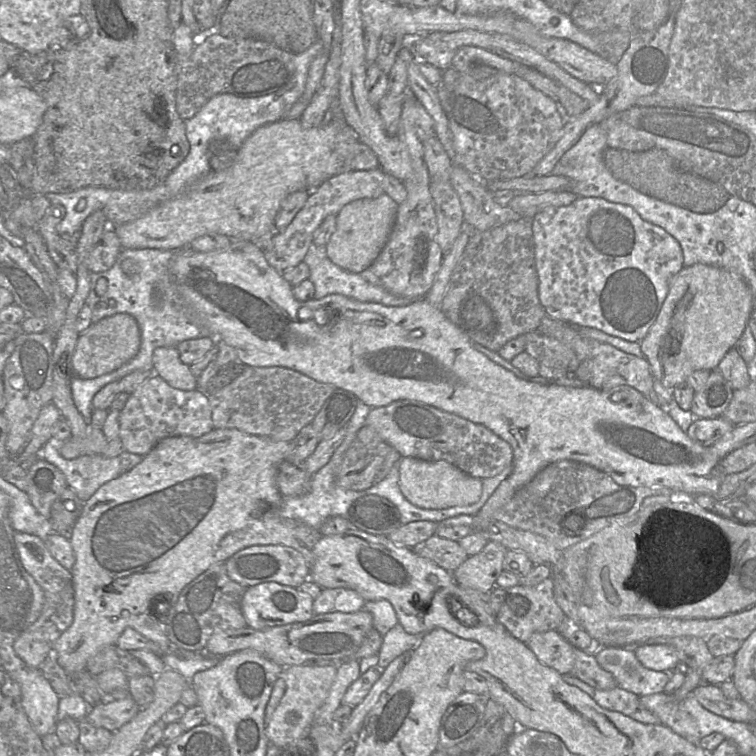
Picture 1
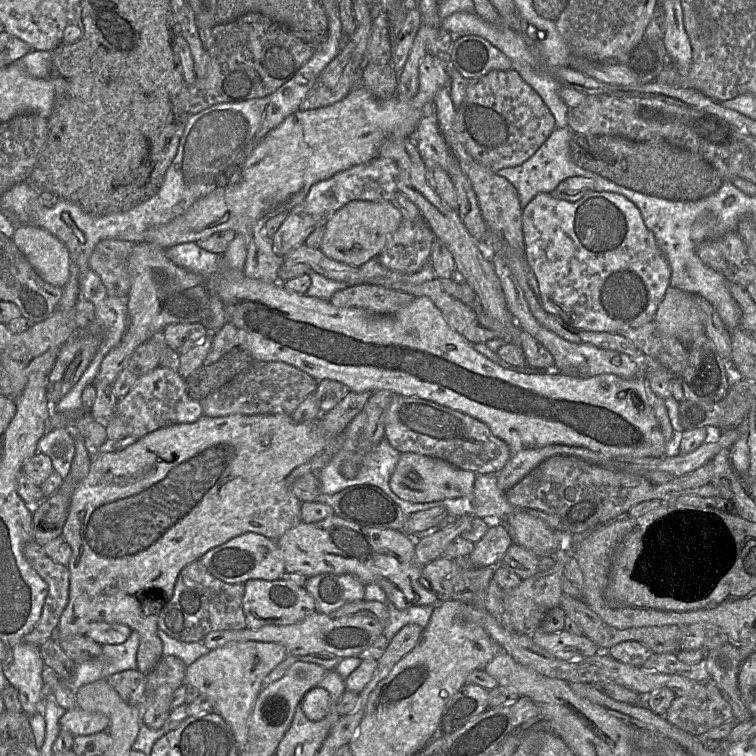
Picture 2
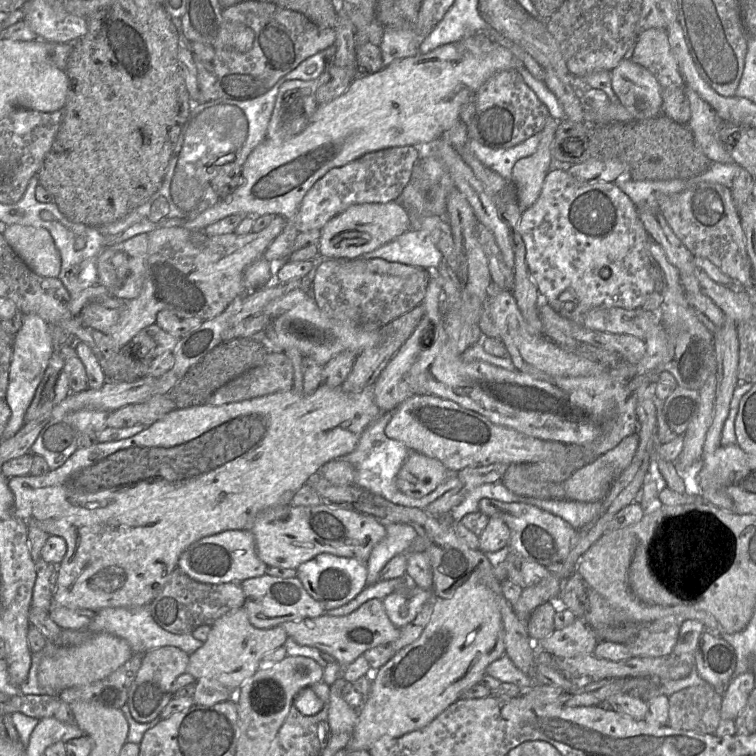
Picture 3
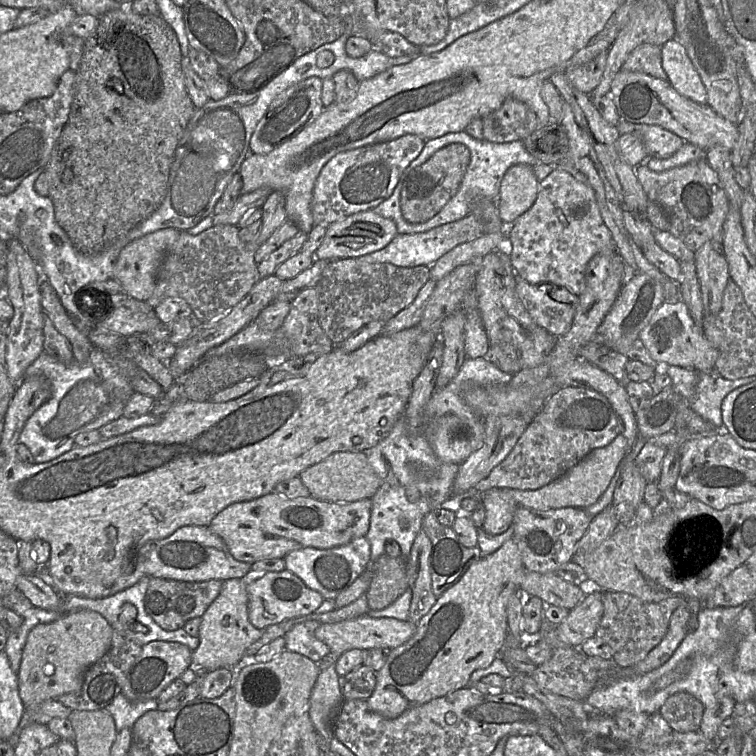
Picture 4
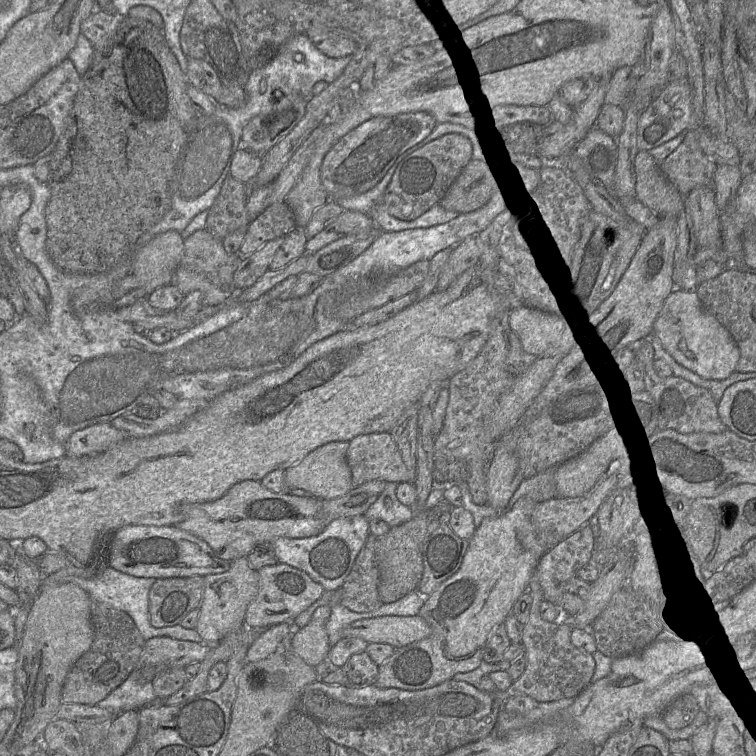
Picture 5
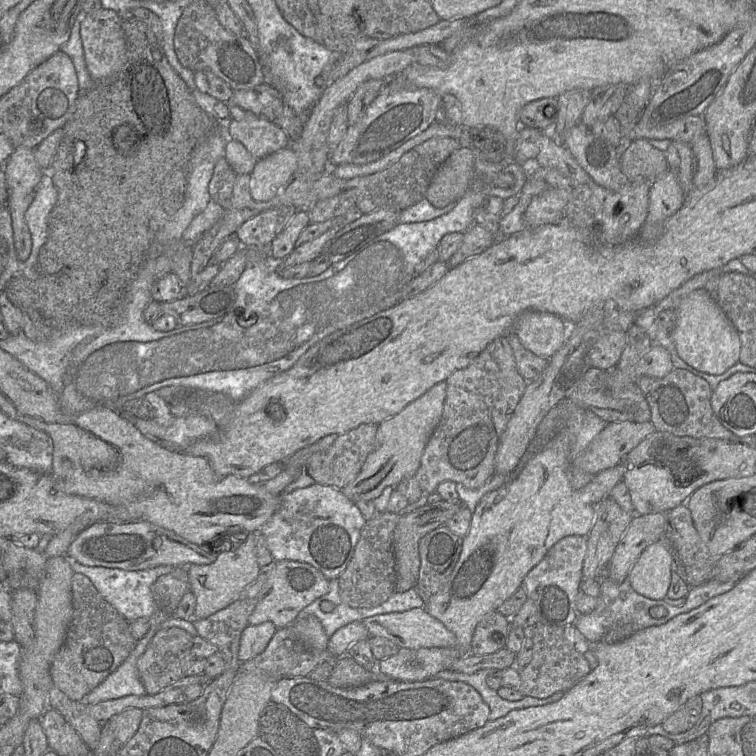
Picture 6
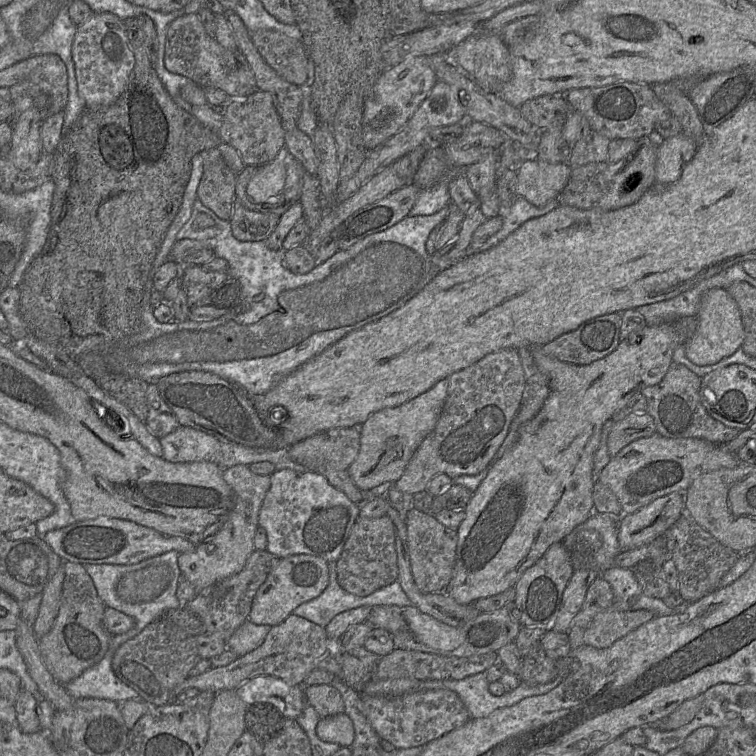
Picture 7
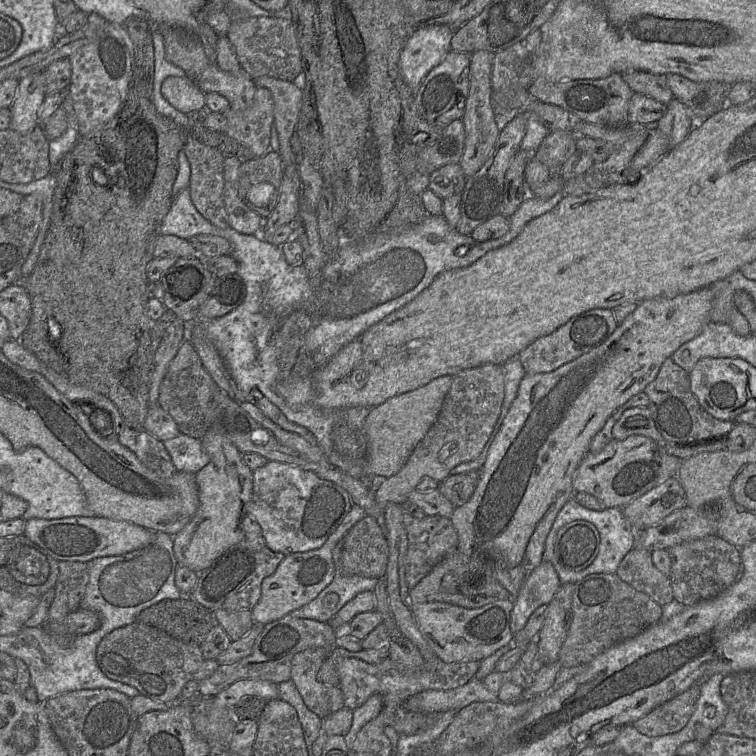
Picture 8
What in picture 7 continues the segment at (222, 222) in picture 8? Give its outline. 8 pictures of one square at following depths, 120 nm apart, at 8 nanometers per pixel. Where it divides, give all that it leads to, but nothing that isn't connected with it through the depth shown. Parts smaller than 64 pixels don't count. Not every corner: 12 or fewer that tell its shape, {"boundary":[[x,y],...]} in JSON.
{"boundary":[[217,147],[200,152],[197,198],[230,220],[235,174]]}

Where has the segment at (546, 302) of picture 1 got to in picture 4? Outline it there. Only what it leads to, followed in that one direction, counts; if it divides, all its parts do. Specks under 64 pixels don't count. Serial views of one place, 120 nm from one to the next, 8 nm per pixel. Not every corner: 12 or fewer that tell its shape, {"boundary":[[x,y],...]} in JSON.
{"boundary":[[556,165],[507,226],[515,273],[579,295],[617,251],[594,190]]}

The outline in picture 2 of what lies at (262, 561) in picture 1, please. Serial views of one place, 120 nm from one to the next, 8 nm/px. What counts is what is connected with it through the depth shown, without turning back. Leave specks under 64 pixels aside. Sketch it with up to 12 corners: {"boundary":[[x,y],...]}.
{"boundary":[[253,532],[210,549],[199,561],[229,584],[279,580],[277,541]]}

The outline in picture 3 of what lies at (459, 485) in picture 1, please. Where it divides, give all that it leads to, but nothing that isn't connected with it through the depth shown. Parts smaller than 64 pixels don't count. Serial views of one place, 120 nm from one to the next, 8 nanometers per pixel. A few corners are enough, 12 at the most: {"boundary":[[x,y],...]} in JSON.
{"boundary":[[412,451],[396,477],[406,496],[422,498],[452,473]]}

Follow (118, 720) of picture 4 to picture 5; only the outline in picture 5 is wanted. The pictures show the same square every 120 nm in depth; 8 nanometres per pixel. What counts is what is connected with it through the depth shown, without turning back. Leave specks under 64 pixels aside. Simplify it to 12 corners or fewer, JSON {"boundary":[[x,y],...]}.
{"boundary":[[134,669],[97,706],[116,715],[155,701],[152,683]]}

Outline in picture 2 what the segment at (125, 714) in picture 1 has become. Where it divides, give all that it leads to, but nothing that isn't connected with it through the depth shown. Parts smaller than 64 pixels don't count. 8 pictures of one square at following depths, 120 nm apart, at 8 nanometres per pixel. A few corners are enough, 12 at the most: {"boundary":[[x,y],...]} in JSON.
{"boundary":[[76,706],[60,719],[74,737],[106,731],[109,718]]}

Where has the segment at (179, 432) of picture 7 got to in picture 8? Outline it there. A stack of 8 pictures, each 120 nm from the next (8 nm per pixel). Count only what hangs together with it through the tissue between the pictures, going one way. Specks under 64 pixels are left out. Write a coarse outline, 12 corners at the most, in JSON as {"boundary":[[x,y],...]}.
{"boundary":[[198,438],[164,441],[174,467],[195,474],[210,460]]}

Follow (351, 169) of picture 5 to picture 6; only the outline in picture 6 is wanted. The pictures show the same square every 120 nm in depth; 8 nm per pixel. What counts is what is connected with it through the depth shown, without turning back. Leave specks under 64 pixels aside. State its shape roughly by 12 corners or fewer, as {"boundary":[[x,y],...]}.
{"boundary":[[385,84],[330,155],[385,157],[438,120],[441,95]]}

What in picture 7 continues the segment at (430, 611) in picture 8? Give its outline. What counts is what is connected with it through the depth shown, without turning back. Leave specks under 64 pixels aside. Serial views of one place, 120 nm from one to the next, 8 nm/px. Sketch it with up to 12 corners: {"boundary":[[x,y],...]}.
{"boundary":[[514,602],[451,626],[414,605],[367,622],[397,649],[446,657],[497,652],[523,627]]}

